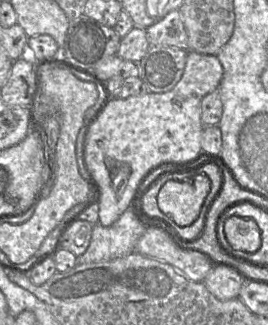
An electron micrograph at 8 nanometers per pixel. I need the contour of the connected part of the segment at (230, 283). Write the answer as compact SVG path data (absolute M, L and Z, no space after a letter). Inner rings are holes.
M214 264L203 283L217 299L227 301L238 298L246 281L241 271L233 266Z

